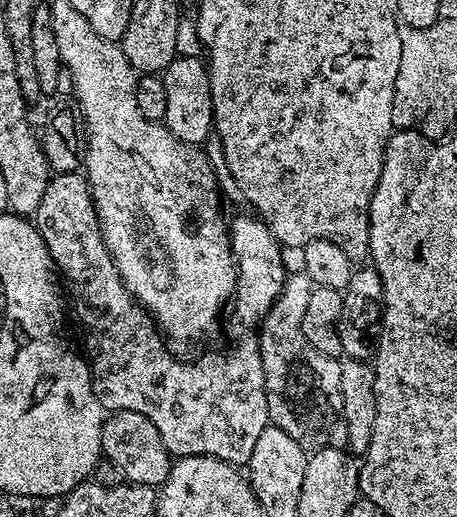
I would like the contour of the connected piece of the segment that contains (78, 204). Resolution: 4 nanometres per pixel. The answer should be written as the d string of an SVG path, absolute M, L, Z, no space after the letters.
M53 173L46 184L46 192L42 192L42 204L38 204L34 215L36 231L50 252L55 273L63 283L65 280L68 284L66 294L72 300L71 313L72 310L76 313L76 318L84 329L84 346L88 349L86 358L92 372L94 396L98 396L105 411L142 412L142 416L146 416L154 428L158 428L158 436L162 436L162 444L166 444L168 453L176 458L214 456L234 467L247 467L250 455L254 452L254 443L270 424L258 331L264 317L272 311L284 293L286 271L280 243L259 217L248 214L240 214L230 222L232 254L236 257L237 271L234 301L231 303L232 323L228 326L228 347L221 354L204 354L197 362L179 362L168 351L169 343L152 321L151 314L122 284L118 268L102 240L94 200L88 179L83 173Z

